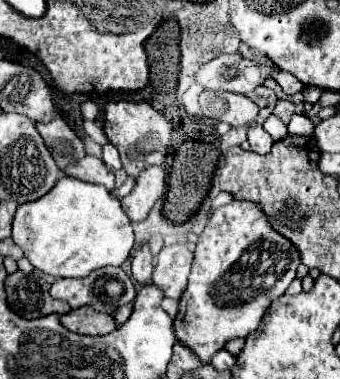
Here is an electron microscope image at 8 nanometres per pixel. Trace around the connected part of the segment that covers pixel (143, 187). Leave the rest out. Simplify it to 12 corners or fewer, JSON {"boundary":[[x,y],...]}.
{"boundary":[[146,167],[120,201],[130,221],[144,221],[164,195],[166,169]]}

